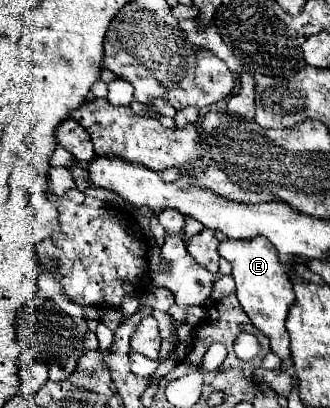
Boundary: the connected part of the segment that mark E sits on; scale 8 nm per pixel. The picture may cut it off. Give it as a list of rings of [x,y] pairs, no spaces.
[[[227,239],[225,243],[219,245],[219,255],[231,263],[231,275],[237,283],[237,299],[243,311],[249,315],[255,329],[259,329],[269,339],[269,347],[279,359],[283,361],[289,359],[291,349],[285,321],[289,315],[289,307],[295,301],[295,293],[293,283],[289,281],[285,265],[279,261],[275,247],[267,243],[267,239],[251,239],[251,241]]]

